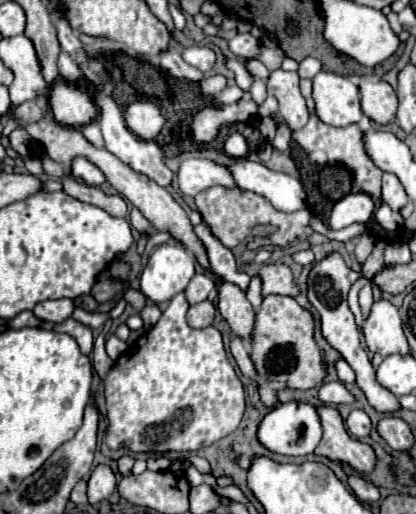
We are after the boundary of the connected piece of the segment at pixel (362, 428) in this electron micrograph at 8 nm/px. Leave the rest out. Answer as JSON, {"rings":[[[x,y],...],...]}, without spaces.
{"rings":[[[354,409],[350,411],[346,419],[346,427],[348,427],[348,433],[352,433],[356,439],[364,439],[370,435],[372,423],[370,423],[370,417],[362,409]]]}

